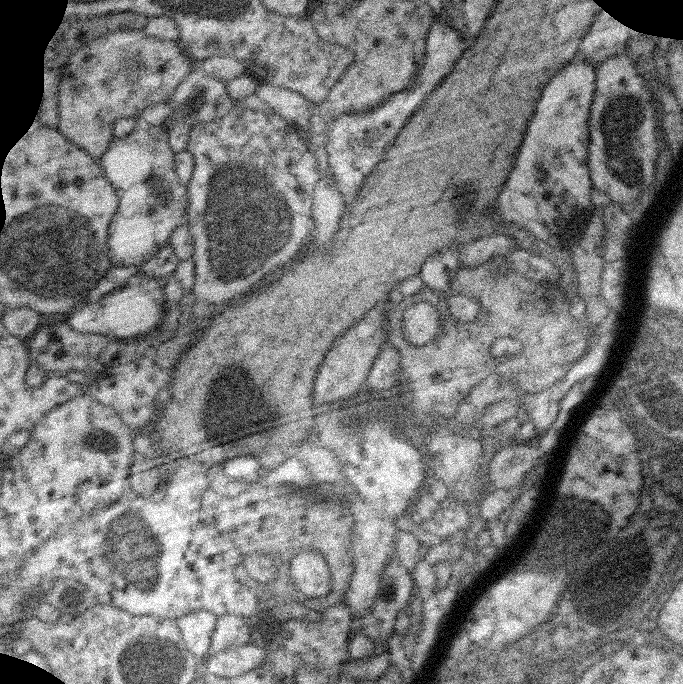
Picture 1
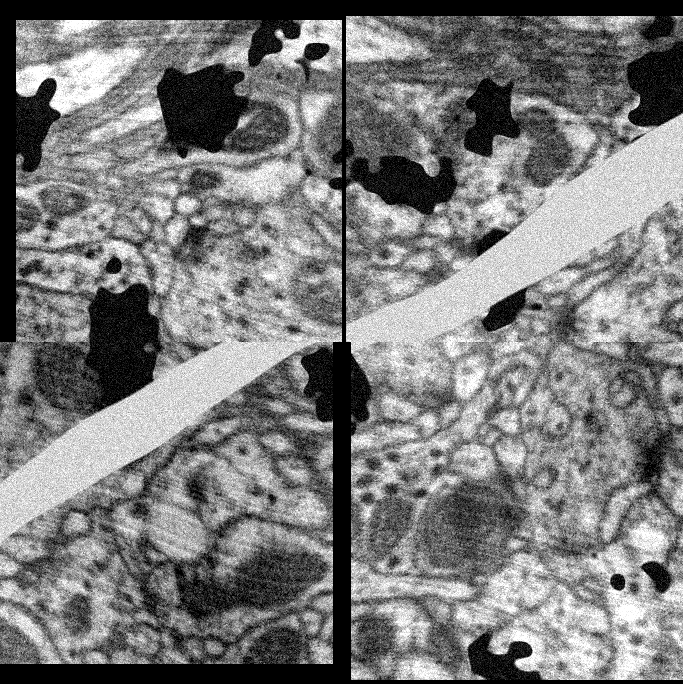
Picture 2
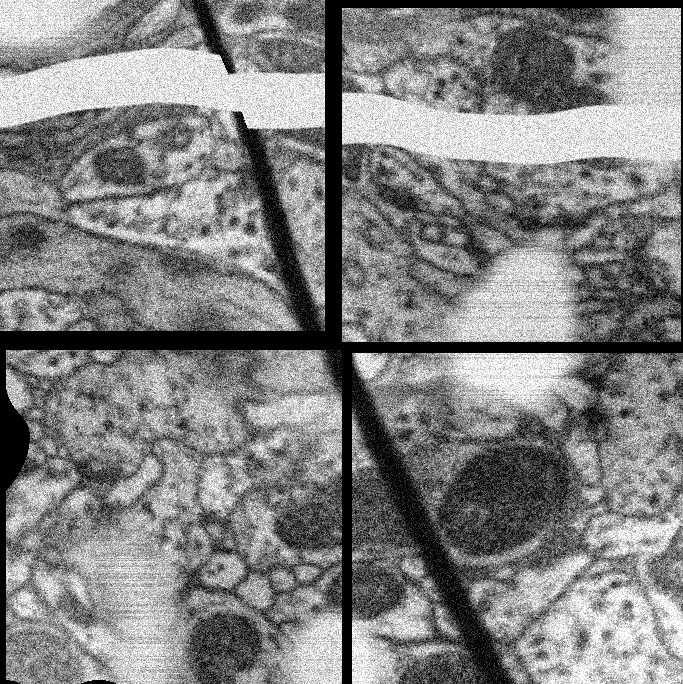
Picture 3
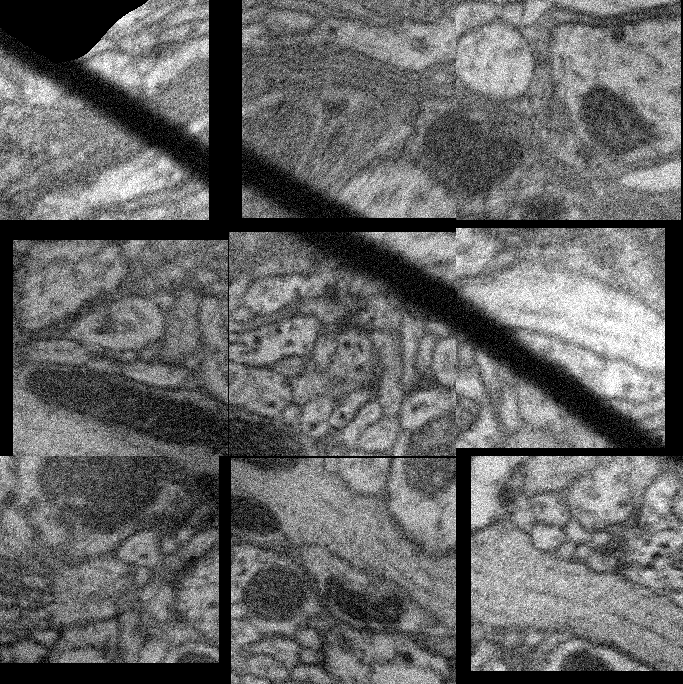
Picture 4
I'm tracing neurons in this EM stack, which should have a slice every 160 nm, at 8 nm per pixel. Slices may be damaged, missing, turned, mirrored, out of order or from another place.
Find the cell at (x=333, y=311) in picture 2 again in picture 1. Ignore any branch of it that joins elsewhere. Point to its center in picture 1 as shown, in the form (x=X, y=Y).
(x=441, y=374)

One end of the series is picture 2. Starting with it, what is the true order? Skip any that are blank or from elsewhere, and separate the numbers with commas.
2, 3, 1, 4

